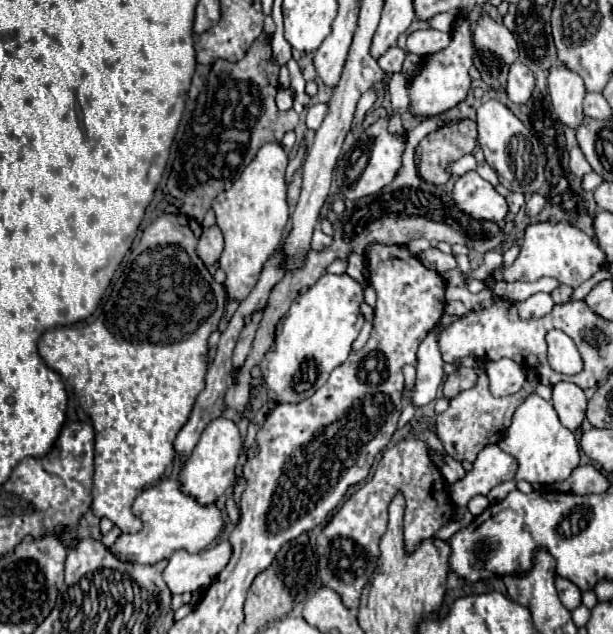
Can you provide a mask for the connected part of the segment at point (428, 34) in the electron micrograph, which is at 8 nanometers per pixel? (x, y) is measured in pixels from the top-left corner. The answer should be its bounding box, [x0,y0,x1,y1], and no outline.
[407,29,451,57]

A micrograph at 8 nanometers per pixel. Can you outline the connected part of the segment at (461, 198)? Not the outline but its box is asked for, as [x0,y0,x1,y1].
[453,171,509,221]

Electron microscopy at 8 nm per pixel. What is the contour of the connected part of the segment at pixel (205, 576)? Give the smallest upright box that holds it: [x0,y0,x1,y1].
[163,541,229,595]

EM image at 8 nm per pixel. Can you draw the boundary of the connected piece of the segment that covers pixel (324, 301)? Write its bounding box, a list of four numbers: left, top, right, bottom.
[259,273,363,405]

